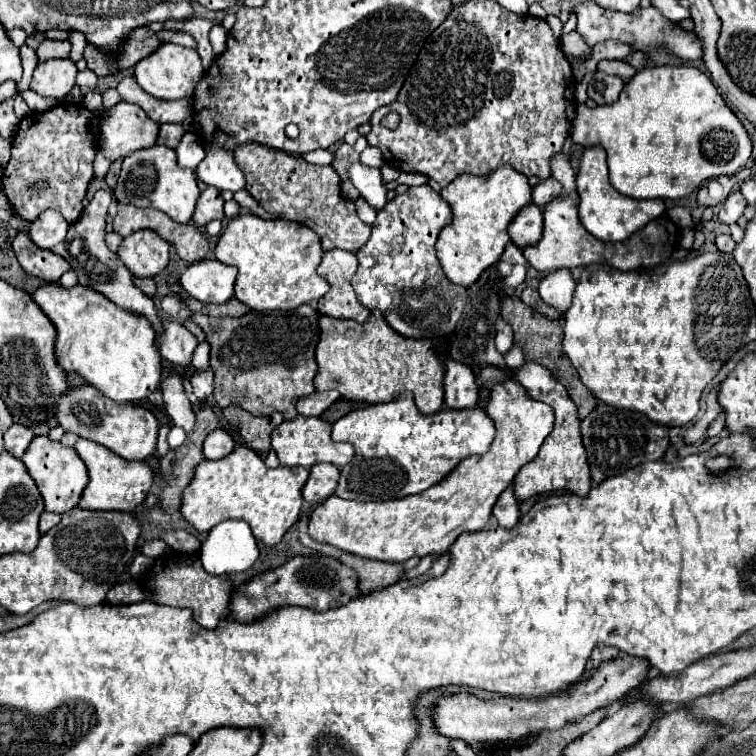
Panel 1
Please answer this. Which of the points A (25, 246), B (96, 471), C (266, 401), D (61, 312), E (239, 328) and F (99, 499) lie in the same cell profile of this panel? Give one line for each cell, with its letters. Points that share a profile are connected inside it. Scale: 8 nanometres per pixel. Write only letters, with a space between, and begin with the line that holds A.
A
B F
C E
D

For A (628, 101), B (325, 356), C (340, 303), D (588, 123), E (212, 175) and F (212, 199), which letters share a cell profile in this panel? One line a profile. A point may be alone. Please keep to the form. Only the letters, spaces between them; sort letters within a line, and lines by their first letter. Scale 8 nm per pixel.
A D
B
C
E
F

